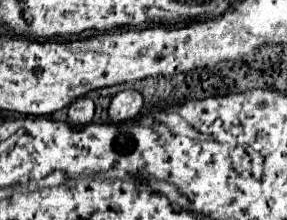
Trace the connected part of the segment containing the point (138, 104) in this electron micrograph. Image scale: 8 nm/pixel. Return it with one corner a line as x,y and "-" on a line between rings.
126,90
118,93
108,109
109,119
113,123
136,118
142,109
142,95
138,91

